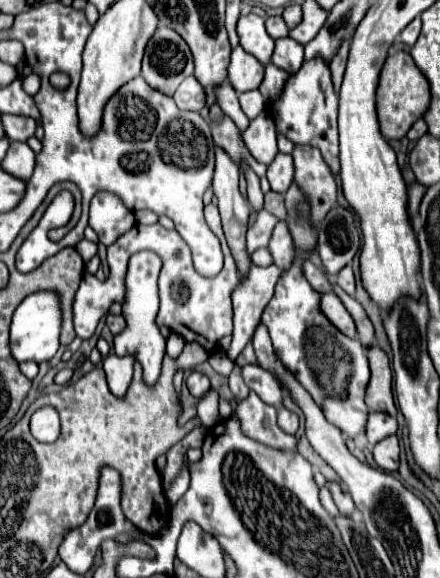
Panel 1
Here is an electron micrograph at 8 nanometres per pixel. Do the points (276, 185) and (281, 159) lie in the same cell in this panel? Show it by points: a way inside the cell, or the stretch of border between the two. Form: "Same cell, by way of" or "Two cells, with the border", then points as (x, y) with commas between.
Same cell, by way of (275, 175)

